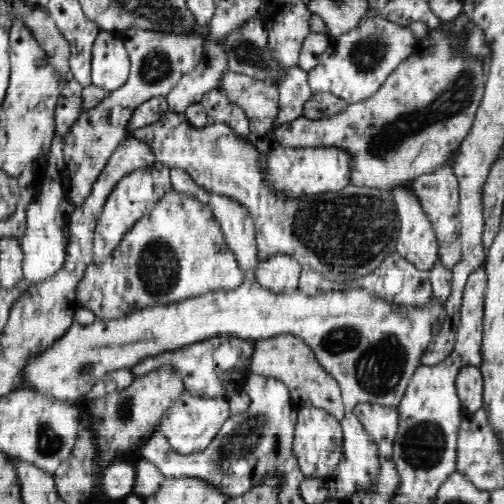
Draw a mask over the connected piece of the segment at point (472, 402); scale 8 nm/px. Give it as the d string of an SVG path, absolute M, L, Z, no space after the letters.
M462 368L455 378L458 402L470 412L483 408L483 375L481 368Z

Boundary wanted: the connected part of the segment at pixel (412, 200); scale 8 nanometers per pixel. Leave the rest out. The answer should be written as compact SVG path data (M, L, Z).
M400 184L390 192L400 219L397 253L424 272L432 270L439 258L438 239L430 219L409 184Z

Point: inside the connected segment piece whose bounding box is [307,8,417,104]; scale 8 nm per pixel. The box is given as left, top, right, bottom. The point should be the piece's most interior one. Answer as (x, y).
(355, 65)

